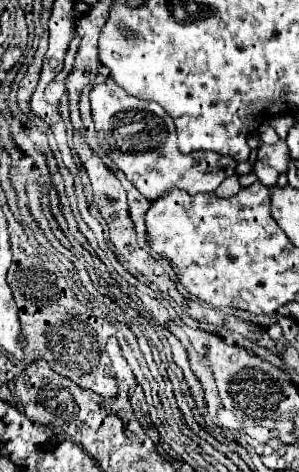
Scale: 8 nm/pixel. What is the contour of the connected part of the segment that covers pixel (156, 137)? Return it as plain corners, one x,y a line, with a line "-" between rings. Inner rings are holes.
112,78
92,88
90,106
100,146
106,148
106,154
118,170
122,170
148,200
160,198
170,188
186,190
190,196
198,192
214,192
220,182
234,172
236,162
230,156
214,152
178,152
174,122
166,110
156,102
138,100
126,94
126,90
122,90

